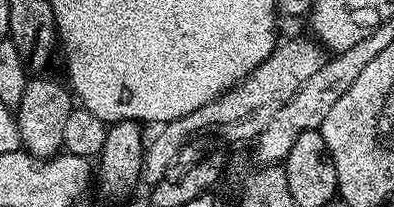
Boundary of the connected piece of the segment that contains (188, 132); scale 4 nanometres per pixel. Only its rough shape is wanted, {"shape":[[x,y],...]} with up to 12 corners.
{"shape":[[281,39],[220,97],[163,125],[144,153],[157,184],[199,132],[255,141],[322,70],[315,39]]}

